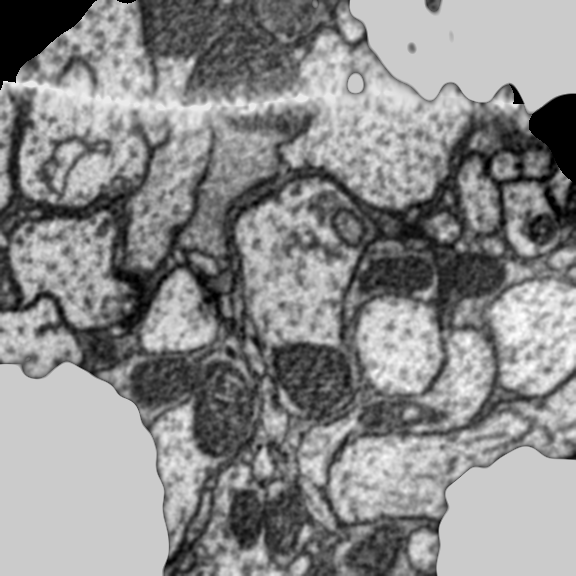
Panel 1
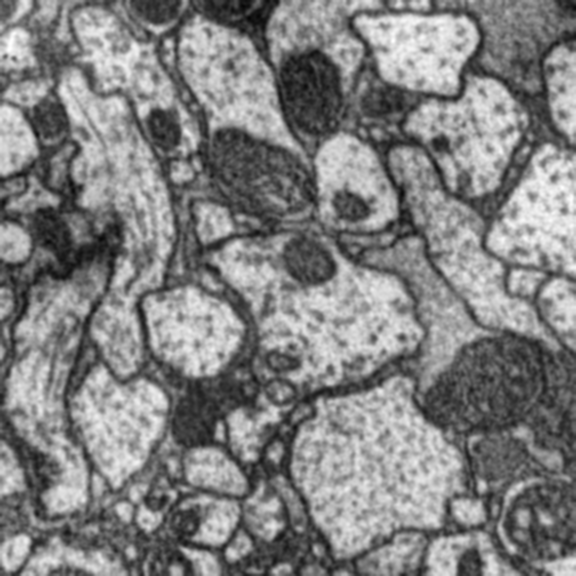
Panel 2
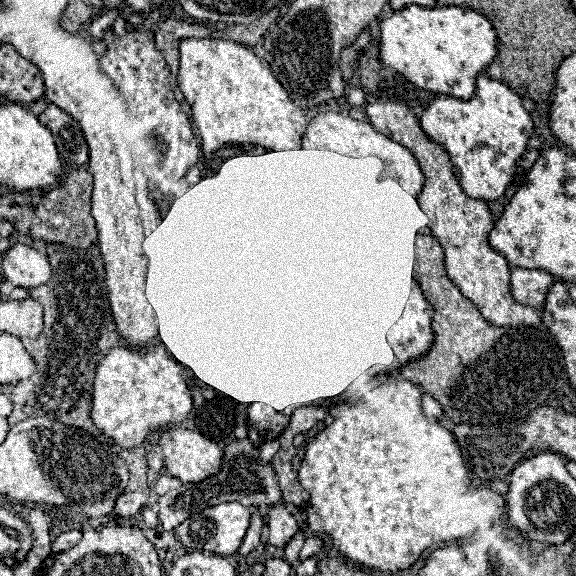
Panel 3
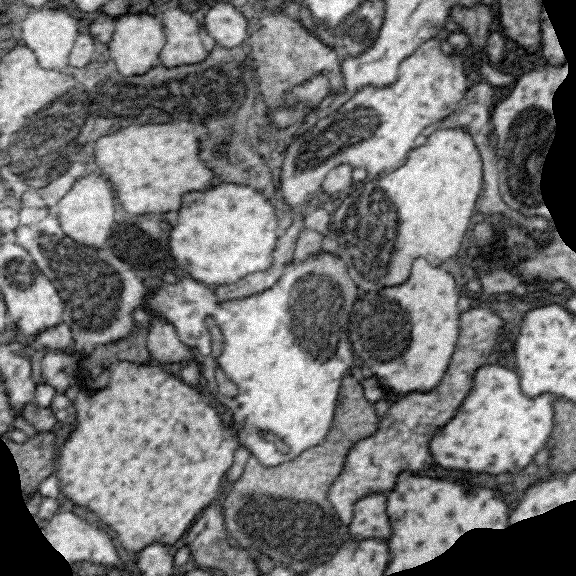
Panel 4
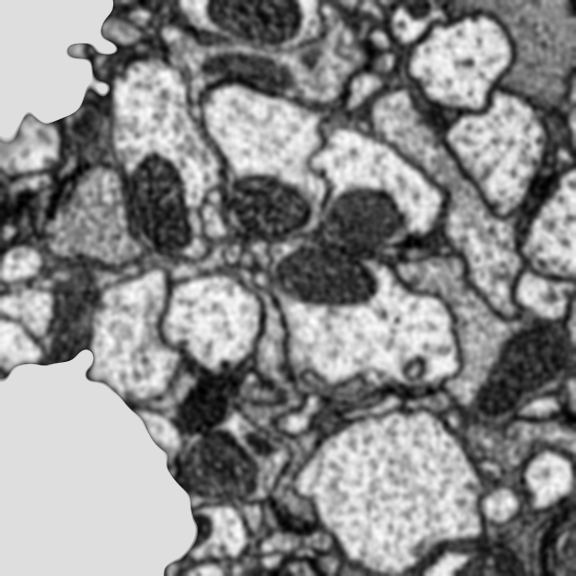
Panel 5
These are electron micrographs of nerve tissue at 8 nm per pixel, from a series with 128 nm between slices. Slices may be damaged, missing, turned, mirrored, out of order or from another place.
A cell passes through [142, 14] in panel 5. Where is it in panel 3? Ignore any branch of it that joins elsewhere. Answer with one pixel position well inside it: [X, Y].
[113, 0]

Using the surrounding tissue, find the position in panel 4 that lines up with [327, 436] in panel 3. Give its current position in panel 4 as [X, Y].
[168, 374]

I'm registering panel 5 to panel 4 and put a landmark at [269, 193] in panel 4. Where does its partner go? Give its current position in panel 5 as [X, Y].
[189, 271]

